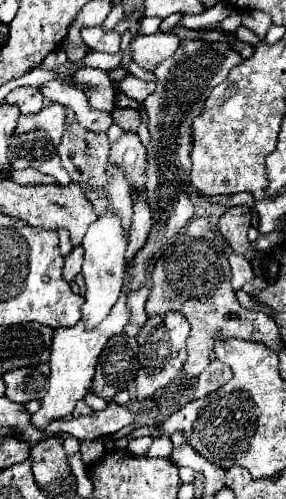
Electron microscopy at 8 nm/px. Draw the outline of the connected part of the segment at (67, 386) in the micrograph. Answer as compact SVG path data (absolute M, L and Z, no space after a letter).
M123 290L121 298L111 308L109 316L97 328L85 330L83 322L77 322L71 328L57 328L55 330L53 344L51 344L51 362L49 362L49 366L51 366L49 390L41 402L41 408L31 416L33 428L43 430L43 428L47 428L47 424L51 424L51 420L61 420L73 412L73 408L81 400L81 396L85 396L91 390L97 358L99 358L103 346L107 344L107 340L113 334L123 332L123 328L127 326L127 320L129 320L129 310L125 306L125 290Z

